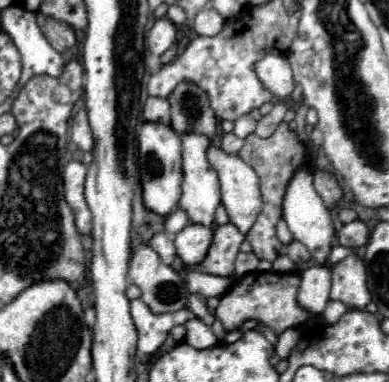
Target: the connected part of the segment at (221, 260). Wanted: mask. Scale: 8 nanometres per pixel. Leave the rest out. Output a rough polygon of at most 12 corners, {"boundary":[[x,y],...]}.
{"boundary":[[232,223],[216,227],[200,265],[188,267],[232,277],[244,235]]}

